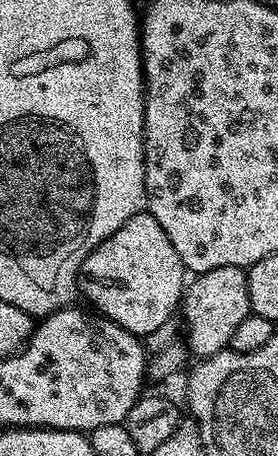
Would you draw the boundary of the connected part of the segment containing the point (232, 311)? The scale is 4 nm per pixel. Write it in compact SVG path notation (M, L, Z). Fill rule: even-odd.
M213 267L213 271L205 271L194 278L195 282L186 286L181 302L181 317L187 324L187 338L185 344L190 356L202 359L209 355L215 355L230 346L233 339L233 331L237 331L241 319L251 316L251 304L249 303L249 283L247 282L247 270L238 267Z

